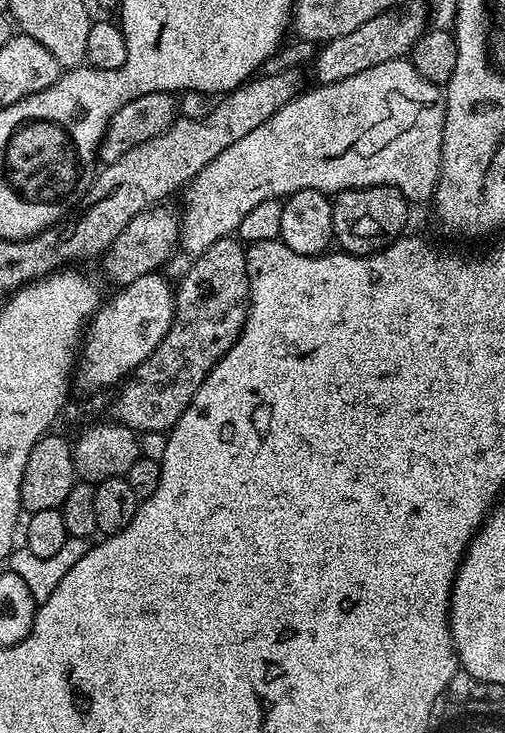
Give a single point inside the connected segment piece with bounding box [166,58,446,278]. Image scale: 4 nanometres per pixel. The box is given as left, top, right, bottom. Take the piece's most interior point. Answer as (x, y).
(384, 127)

